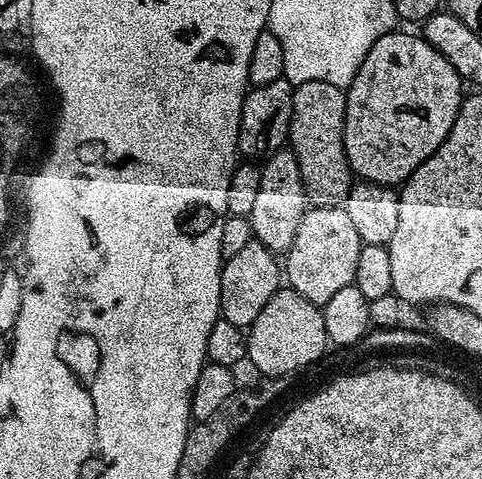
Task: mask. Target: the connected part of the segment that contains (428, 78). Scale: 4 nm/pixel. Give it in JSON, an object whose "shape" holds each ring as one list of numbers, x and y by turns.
{"shape":[[393,30,380,36,374,46,370,46,370,54,362,62,354,82,346,89,348,98,348,119,344,129,344,149,348,164,353,173,361,181,369,184,382,184,385,186,400,186,408,179,408,176,450,134,450,126,454,126,454,118,460,109,460,102,466,95,465,85,460,76,430,46,423,35,411,36,408,32]]}

